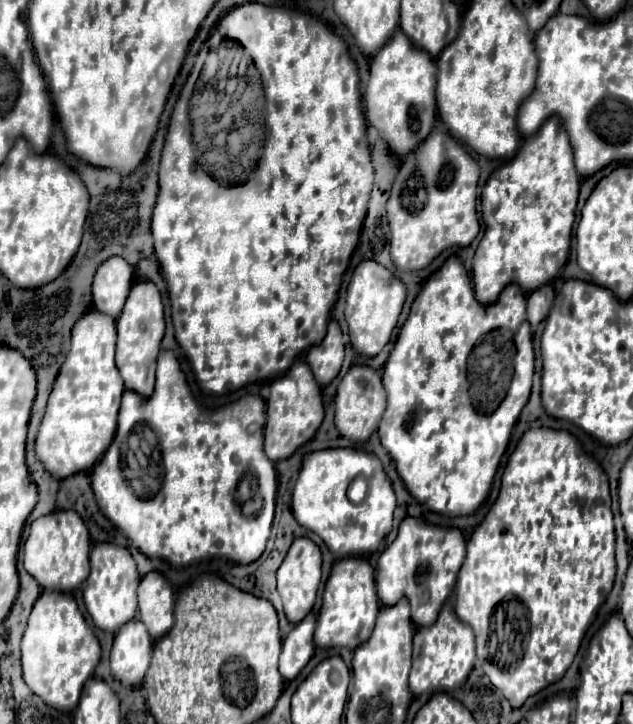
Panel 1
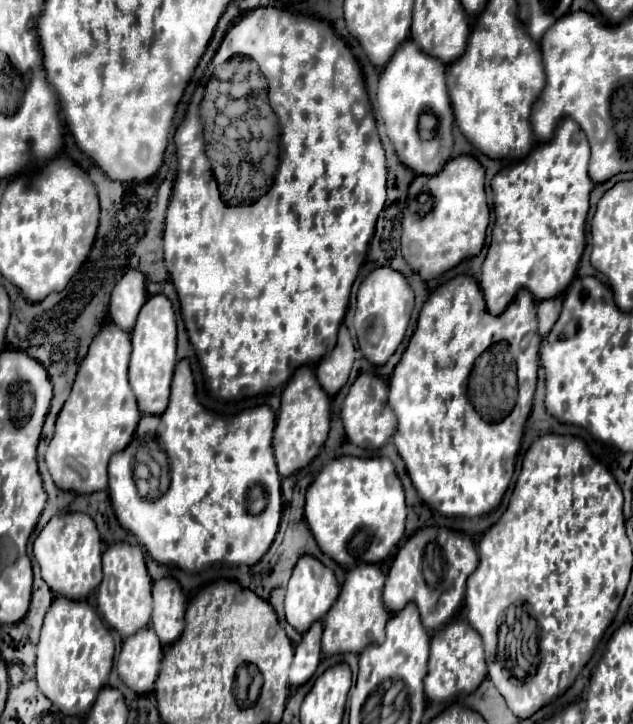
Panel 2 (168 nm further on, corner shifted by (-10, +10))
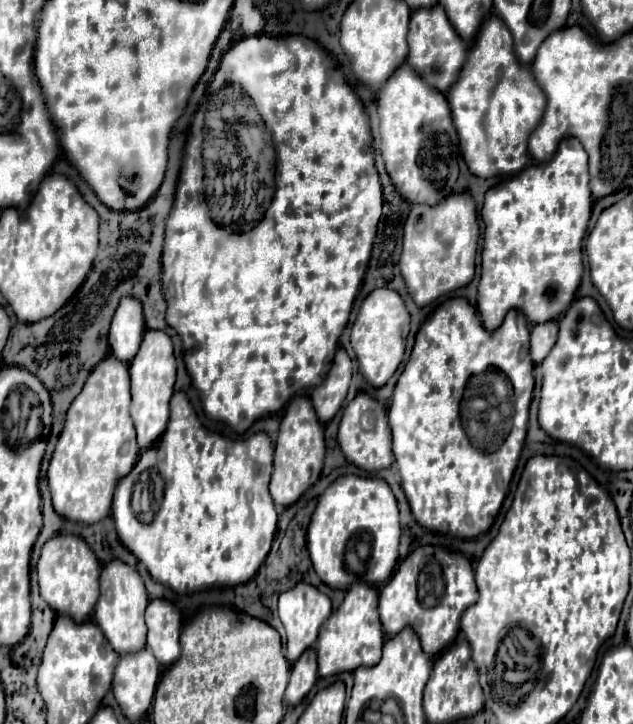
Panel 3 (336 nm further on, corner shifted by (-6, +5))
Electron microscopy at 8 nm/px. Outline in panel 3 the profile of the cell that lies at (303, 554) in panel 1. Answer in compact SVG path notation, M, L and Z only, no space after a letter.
M298 583L296 587L284 591L280 595L280 601L278 601L278 613L280 613L280 621L286 629L286 635L288 635L288 647L286 647L286 659L288 663L296 663L296 659L314 645L316 637L318 637L318 629L320 625L330 617L332 613L332 603L330 599L316 591L316 587L308 587L308 583Z

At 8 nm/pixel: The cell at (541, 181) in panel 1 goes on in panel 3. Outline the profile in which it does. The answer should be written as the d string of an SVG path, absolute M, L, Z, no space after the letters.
M574 137L560 141L548 163L534 163L506 181L486 191L482 207L484 245L482 245L482 277L478 285L478 313L486 331L496 331L510 309L518 309L532 325L560 319L582 281L582 239L592 213L592 197L588 189L588 155Z

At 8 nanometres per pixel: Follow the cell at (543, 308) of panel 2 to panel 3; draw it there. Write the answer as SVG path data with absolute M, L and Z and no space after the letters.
M558 321L542 323L542 325L532 327L532 333L530 333L530 355L532 355L532 361L536 365L546 359L548 351L556 343L556 335L558 335Z

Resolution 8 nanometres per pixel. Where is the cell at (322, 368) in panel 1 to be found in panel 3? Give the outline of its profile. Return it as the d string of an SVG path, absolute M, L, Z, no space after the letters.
M340 347L336 351L328 377L324 379L322 385L312 389L312 397L310 397L312 405L316 409L318 421L322 425L326 425L340 411L340 407L348 395L350 377L352 377L352 361L346 355L346 351Z

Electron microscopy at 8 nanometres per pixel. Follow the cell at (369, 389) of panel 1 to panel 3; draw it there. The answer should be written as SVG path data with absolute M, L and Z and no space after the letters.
M358 393L352 403L344 409L340 429L338 429L338 445L344 457L364 471L380 471L388 469L394 463L392 455L392 433L386 419L386 409L382 403L374 401L366 393Z

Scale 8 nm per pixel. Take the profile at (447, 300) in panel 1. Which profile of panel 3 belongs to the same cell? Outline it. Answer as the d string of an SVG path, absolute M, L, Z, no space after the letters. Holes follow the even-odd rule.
M450 299L440 309L432 313L420 327L416 335L414 349L410 359L396 383L392 405L388 409L388 423L394 437L394 457L402 477L402 489L410 503L412 515L418 525L436 531L436 533L450 533L462 539L474 539L480 533L486 533L508 493L514 469L518 465L520 451L526 439L528 427L528 407L532 401L534 391L534 363L530 363L530 329L528 321L520 311L510 311L494 333L484 331L476 309L466 299ZM491 367L495 367L506 374L513 387L514 415L512 417L512 435L508 435L508 443L500 447L496 455L476 455L472 445L462 429L460 420L460 402L468 379L478 375Z

